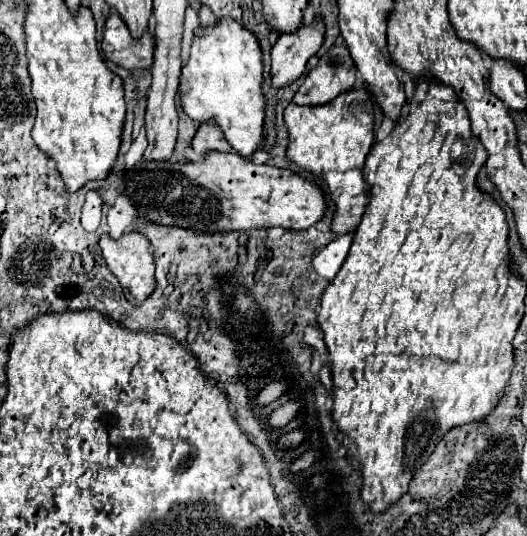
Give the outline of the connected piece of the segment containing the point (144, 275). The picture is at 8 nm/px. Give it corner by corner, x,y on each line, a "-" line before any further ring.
138,231
124,233
120,239
112,239
110,235
100,237
100,249
102,249
102,255
106,259
106,265
120,281
124,295
134,305
142,303
154,291
154,285
156,285
156,281
154,281
154,257
150,255
148,247
150,247
150,241

